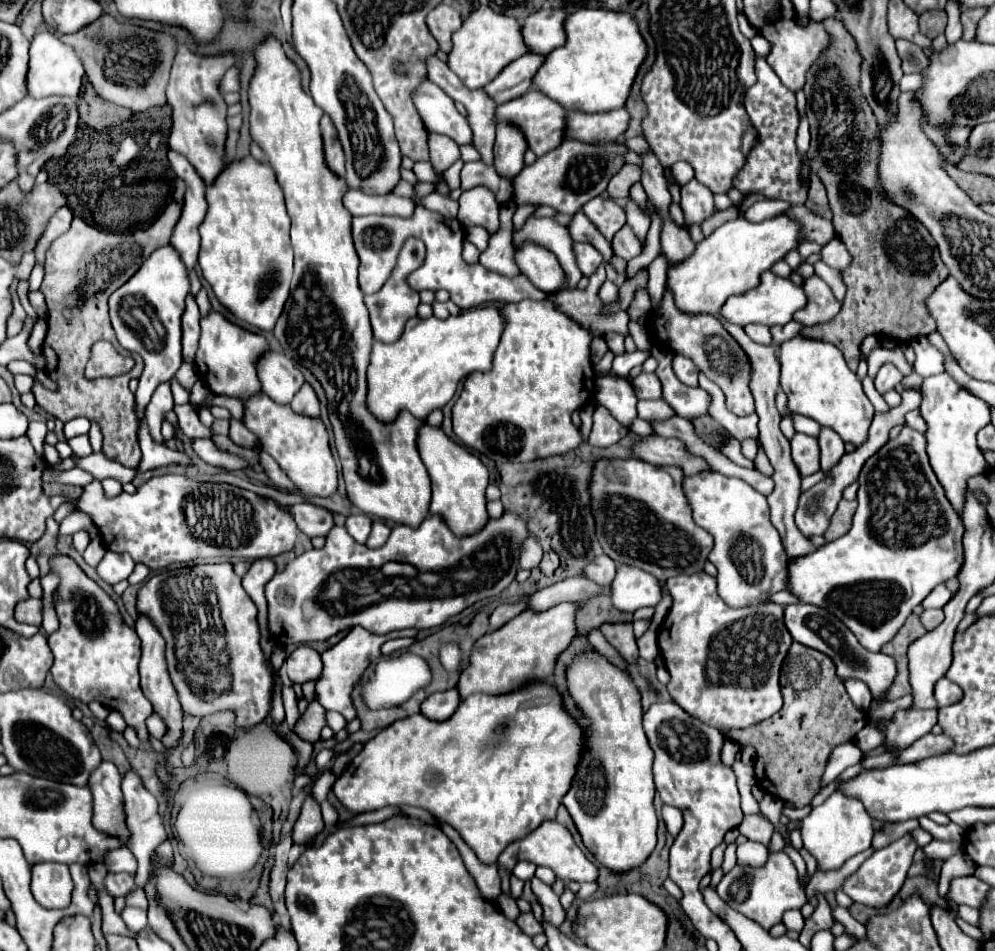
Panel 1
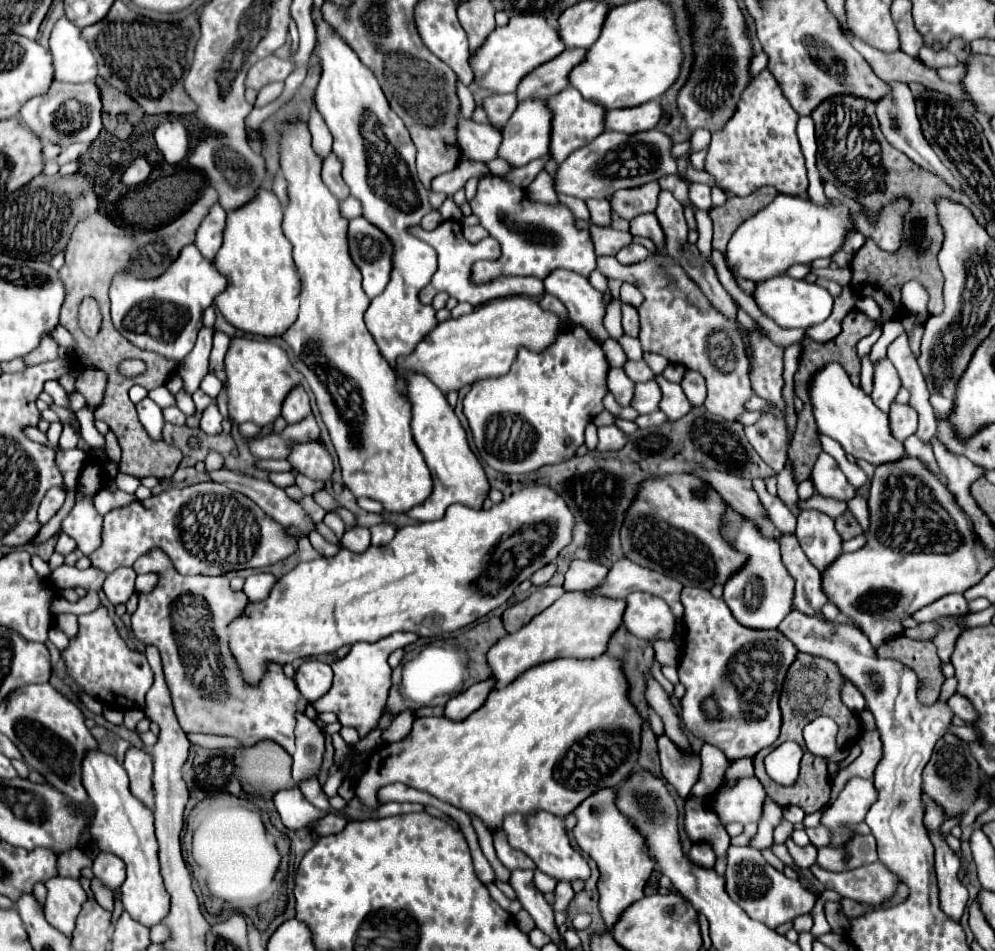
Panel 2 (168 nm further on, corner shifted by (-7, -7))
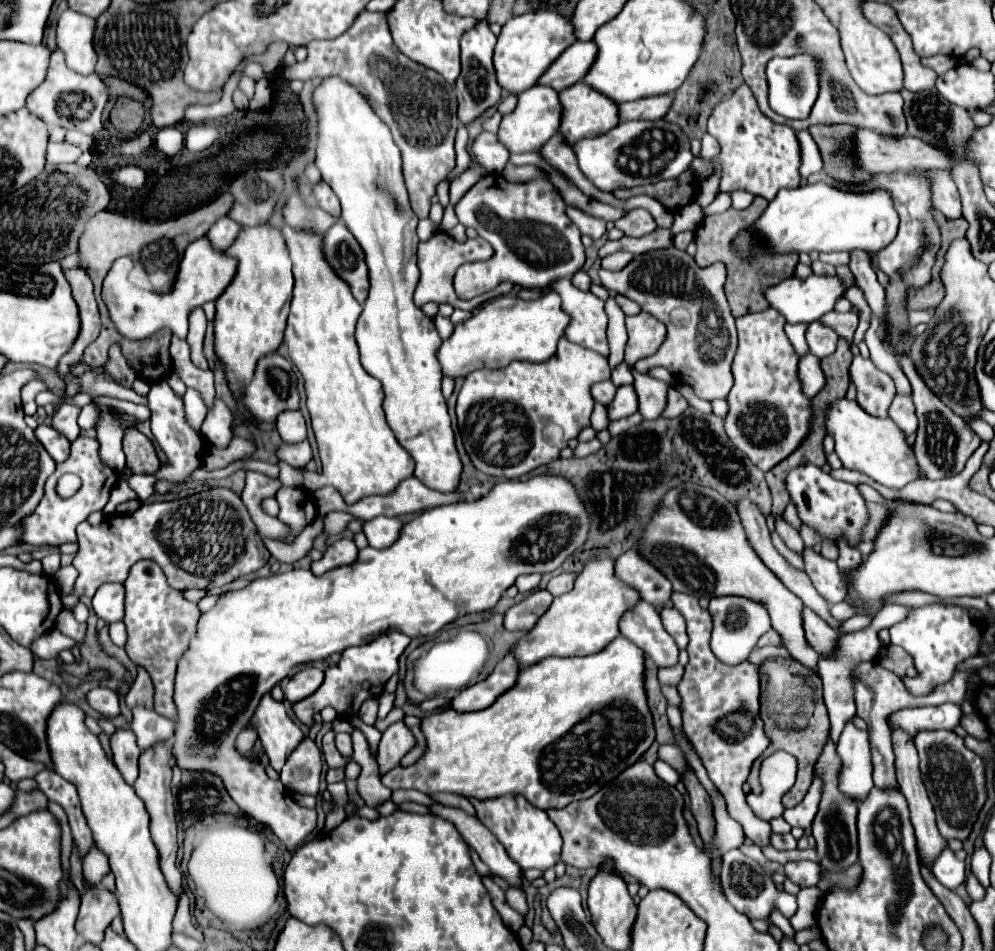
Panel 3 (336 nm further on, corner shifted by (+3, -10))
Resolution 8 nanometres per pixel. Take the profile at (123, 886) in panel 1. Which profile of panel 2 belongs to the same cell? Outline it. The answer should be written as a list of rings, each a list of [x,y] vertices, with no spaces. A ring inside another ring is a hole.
[[[100,749],[86,751],[82,761],[82,785],[86,787],[86,793],[96,807],[90,829],[94,843],[98,843],[100,851],[110,851],[126,863],[126,881],[120,887],[124,909],[144,927],[162,923],[170,911],[170,895],[160,877],[158,841],[154,837],[152,811],[130,793],[128,777],[122,765]]]

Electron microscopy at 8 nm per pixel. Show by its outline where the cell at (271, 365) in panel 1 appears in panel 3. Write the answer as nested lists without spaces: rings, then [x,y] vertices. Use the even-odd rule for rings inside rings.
[[[288,410],[288,412],[282,412],[278,418],[276,418],[276,428],[278,428],[278,434],[284,442],[300,442],[306,438],[306,422],[300,414],[300,410]]]

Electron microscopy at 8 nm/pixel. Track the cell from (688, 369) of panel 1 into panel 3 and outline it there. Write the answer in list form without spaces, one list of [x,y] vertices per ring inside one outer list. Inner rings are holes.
[[[672,386],[670,390],[668,390],[668,406],[666,406],[666,410],[664,410],[664,418],[676,418],[676,416],[680,416],[680,412],[684,412],[688,408],[688,402],[680,396],[680,392]]]

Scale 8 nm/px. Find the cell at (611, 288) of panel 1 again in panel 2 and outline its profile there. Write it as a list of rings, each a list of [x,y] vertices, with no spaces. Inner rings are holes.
[[[622,305],[622,325],[624,325],[626,335],[638,337],[640,321],[638,321],[638,311],[632,305]]]

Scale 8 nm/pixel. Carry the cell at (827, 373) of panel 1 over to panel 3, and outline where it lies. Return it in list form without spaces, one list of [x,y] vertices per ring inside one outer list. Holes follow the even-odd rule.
[[[840,398],[828,404],[824,424],[826,432],[832,434],[836,442],[836,454],[844,462],[844,468],[860,470],[888,488],[902,488],[918,478],[920,468],[914,452],[906,444],[904,432],[890,418],[870,416],[856,404],[856,400]]]

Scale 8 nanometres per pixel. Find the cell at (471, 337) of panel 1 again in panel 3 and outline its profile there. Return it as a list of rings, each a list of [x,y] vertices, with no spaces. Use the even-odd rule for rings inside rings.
[[[556,292],[544,294],[540,300],[522,300],[500,296],[484,302],[472,318],[454,326],[450,338],[438,348],[442,374],[448,378],[464,378],[480,368],[506,368],[512,360],[544,362],[556,352],[556,344],[564,334],[568,314],[560,308]]]

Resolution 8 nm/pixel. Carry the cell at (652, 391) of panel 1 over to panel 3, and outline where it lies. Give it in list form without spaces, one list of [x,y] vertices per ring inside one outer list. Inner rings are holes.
[[[620,386],[618,392],[616,392],[616,398],[608,406],[610,420],[620,420],[620,418],[626,418],[626,416],[630,416],[634,412],[638,412],[636,390],[632,386]]]

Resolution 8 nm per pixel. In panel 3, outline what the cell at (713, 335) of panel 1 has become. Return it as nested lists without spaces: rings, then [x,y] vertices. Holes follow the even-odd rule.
[[[672,246],[640,254],[618,272],[600,268],[598,276],[602,286],[616,294],[628,296],[644,312],[668,326],[664,346],[660,346],[656,354],[638,360],[634,370],[646,372],[648,368],[662,366],[670,370],[670,374],[678,376],[678,382],[692,386],[698,398],[708,402],[716,398],[726,400],[734,384],[730,368],[736,354],[736,326],[722,290],[726,280],[724,264],[716,262],[700,270],[688,252]]]

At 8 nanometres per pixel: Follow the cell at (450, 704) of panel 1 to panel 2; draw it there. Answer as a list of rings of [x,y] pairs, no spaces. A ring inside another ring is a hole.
[[[486,679],[486,681],[482,681],[482,683],[472,685],[470,689],[466,689],[464,693],[460,693],[460,695],[456,695],[456,697],[452,697],[452,699],[446,703],[444,715],[446,715],[448,719],[454,719],[454,721],[470,717],[474,711],[478,711],[478,709],[486,703],[486,699],[488,699],[488,695],[494,691],[494,687],[496,687],[496,681],[494,681],[494,679]]]

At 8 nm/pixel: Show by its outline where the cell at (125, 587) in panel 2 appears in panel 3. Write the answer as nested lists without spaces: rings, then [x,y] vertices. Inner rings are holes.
[[[102,584],[92,598],[92,608],[96,616],[106,620],[106,624],[122,620],[124,618],[124,596],[122,594],[124,594],[122,584]]]

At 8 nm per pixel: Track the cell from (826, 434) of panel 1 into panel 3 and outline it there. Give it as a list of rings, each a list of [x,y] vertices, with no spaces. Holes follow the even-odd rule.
[[[802,464],[788,474],[786,488],[790,492],[792,502],[798,506],[798,516],[804,524],[814,526],[822,536],[830,536],[834,540],[838,536],[846,536],[850,546],[860,542],[862,526],[868,520],[868,512],[866,512],[864,498],[860,496],[854,484],[836,480],[814,464]]]

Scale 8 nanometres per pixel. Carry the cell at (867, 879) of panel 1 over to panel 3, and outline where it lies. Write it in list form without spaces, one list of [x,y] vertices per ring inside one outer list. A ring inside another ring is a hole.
[[[802,860],[802,862],[788,862],[784,866],[786,870],[786,876],[798,884],[800,888],[804,886],[818,886],[820,878],[822,878],[822,868],[818,862],[808,862],[808,860]]]

